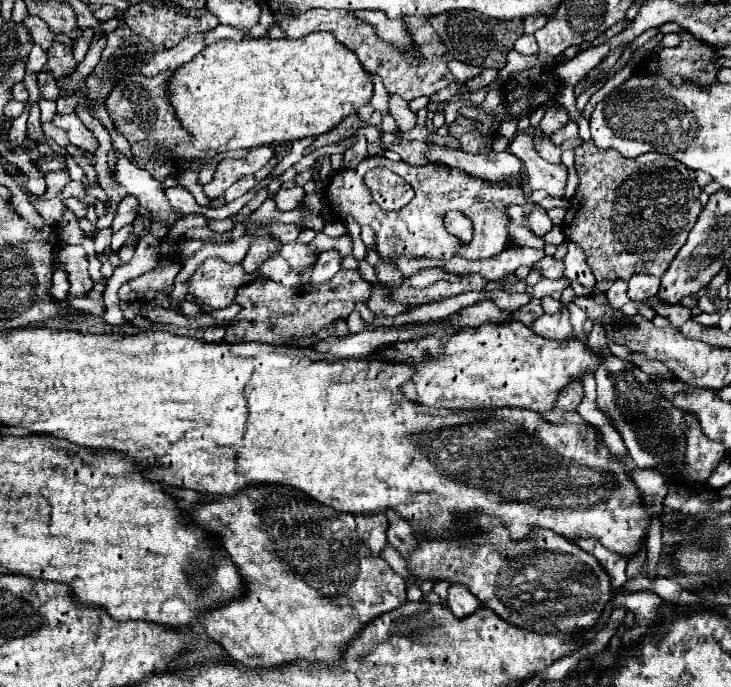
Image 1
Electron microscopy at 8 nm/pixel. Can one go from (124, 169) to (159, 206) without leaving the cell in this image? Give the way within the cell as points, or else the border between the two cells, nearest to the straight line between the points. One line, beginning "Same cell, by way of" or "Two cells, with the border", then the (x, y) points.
Same cell, by way of (140, 184)

